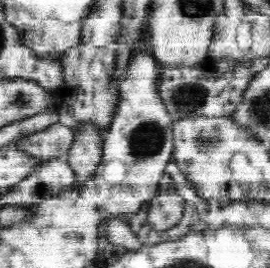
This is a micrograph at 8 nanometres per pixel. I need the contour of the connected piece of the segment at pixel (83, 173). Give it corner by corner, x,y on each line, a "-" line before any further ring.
84,130
77,134
73,146
66,153
65,158
78,176
78,185
89,179
101,159
103,148
102,140
92,130

